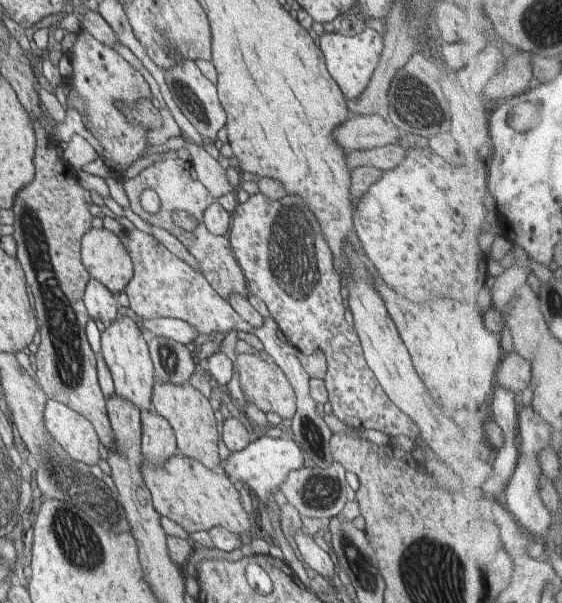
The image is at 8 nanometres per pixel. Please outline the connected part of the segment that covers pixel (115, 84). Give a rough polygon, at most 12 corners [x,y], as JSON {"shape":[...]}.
{"shape":[[88,31],[68,55],[101,157],[126,171],[153,144],[116,101],[152,99],[144,77]]}

